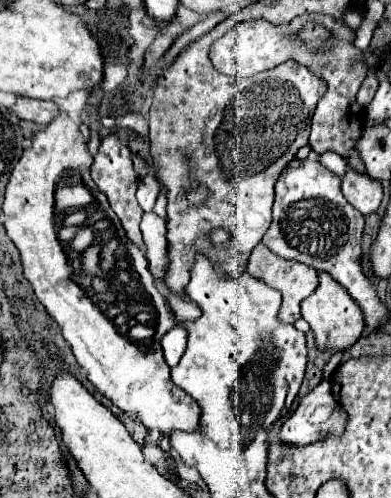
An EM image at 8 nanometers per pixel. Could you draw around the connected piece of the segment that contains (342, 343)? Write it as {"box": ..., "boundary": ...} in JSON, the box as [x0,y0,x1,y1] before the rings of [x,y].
{"box":[301,271,365,351],"boundary":[[[319,271],[319,285],[317,289],[303,299],[301,303],[301,317],[311,325],[311,331],[315,335],[319,349],[331,349],[331,351],[345,351],[349,349],[363,333],[365,321],[363,311],[359,311],[359,305],[355,305],[355,299],[347,295],[347,289],[339,287],[331,275]]]}

